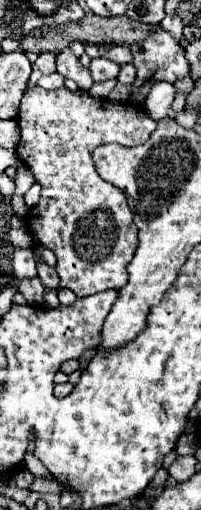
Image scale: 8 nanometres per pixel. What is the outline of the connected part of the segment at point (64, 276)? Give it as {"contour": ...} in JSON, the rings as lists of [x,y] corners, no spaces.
{"contour":[[[34,88],[28,90],[28,94],[20,102],[18,126],[20,126],[20,142],[16,146],[16,152],[20,160],[32,170],[36,182],[42,186],[40,202],[30,208],[24,220],[26,230],[38,244],[56,254],[58,258],[56,272],[60,276],[60,286],[70,288],[78,298],[110,288],[120,290],[128,280],[126,264],[132,260],[134,250],[138,246],[138,228],[134,226],[134,214],[128,206],[124,192],[98,176],[92,152],[94,148],[110,142],[116,142],[126,148],[140,146],[156,130],[156,122],[146,114],[144,106],[138,104],[96,100],[88,92],[70,92],[68,88],[60,90]]]}

